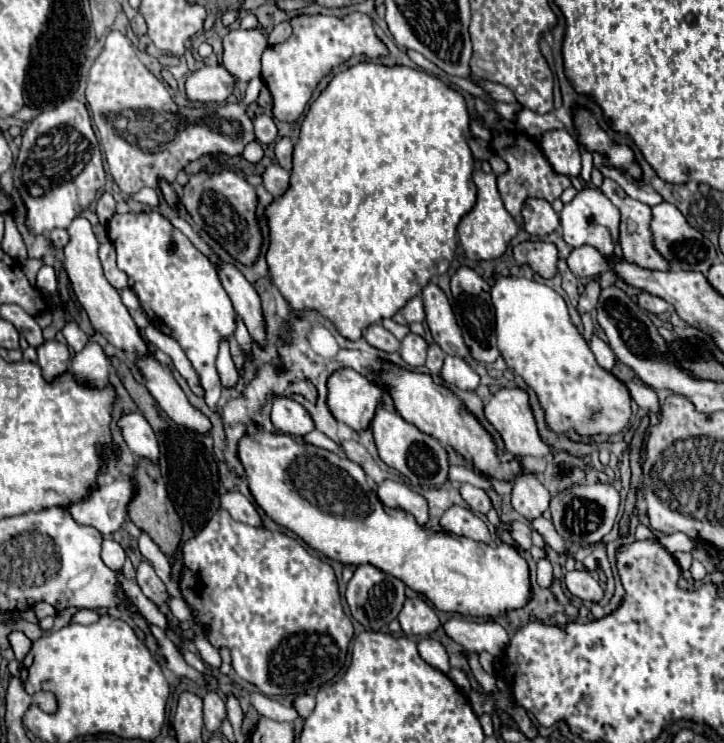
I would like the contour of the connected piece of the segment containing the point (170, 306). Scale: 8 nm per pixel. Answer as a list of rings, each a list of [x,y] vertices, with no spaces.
[[[159,211],[115,213],[107,225],[107,235],[117,249],[117,265],[127,273],[129,287],[137,293],[151,325],[181,345],[199,375],[205,403],[217,409],[221,383],[215,359],[221,339],[235,335],[235,311],[219,281],[217,269]]]

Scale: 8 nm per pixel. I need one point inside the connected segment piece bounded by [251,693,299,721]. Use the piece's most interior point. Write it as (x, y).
(269, 707)

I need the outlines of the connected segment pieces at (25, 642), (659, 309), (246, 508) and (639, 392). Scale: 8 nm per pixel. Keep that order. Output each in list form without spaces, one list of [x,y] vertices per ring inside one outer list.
[[[11,631],[7,639],[9,639],[9,643],[15,651],[15,659],[21,663],[25,659],[25,655],[29,653],[29,649],[31,649],[31,641],[21,631]]]
[[[641,291],[639,293],[639,305],[649,311],[649,313],[655,313],[655,315],[661,315],[669,309],[669,305],[661,299],[661,297],[655,297],[655,295],[649,295],[647,291]]]
[[[225,491],[219,495],[219,505],[223,509],[229,511],[229,515],[237,521],[243,521],[247,525],[255,525],[259,527],[261,525],[261,519],[259,519],[259,513],[255,509],[255,505],[243,497],[239,491]]]
[[[635,381],[627,383],[627,387],[629,387],[629,391],[631,391],[633,401],[635,401],[641,409],[653,411],[653,413],[657,413],[657,417],[661,419],[659,399],[657,399],[657,393],[655,393],[651,387],[647,387],[647,385],[643,385],[643,383],[635,383]]]

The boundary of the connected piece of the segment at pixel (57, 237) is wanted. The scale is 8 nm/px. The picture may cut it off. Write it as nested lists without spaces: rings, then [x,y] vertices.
[[[53,229],[49,235],[51,235],[51,243],[53,243],[55,249],[63,249],[67,245],[67,241],[69,241],[67,229]]]

